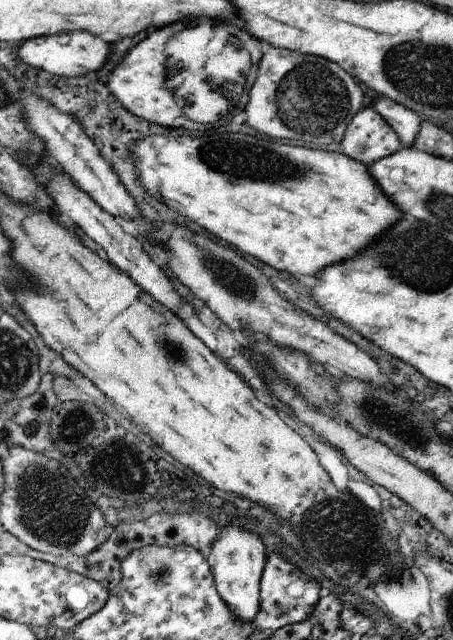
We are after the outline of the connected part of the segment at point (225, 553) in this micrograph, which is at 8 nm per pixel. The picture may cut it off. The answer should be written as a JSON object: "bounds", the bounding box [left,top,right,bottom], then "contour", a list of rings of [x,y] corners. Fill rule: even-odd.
{"bounds":[206,527,267,622],"contour":[[[224,527],[206,558],[210,559],[210,567],[214,567],[213,578],[218,579],[217,590],[222,591],[221,598],[243,622],[252,622],[261,609],[260,577],[263,577],[264,563],[267,562],[260,535],[240,527]]]}

